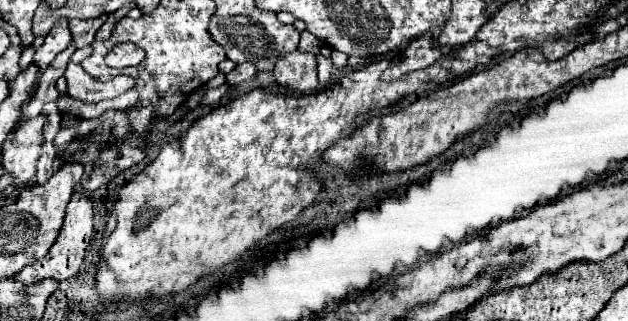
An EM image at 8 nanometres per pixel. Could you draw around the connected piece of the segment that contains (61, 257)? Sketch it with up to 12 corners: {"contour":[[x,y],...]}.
{"contour":[[74,192],[42,260],[16,274],[30,284],[78,272],[92,236],[92,200]]}

